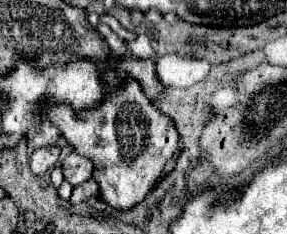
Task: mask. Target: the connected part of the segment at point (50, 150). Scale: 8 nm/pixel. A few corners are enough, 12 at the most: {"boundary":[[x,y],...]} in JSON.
{"boundary":[[41,147],[30,156],[30,169],[53,169],[61,147]]}

